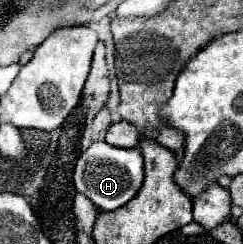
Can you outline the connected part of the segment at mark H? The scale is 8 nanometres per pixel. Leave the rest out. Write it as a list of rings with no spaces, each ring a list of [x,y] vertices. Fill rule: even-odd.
[[[103,141],[93,143],[79,157],[73,181],[75,181],[77,191],[85,193],[99,209],[115,211],[117,207],[123,207],[127,201],[131,201],[137,195],[137,191],[141,189],[141,185],[143,185],[143,155],[137,147],[119,149],[119,147],[111,147]]]

